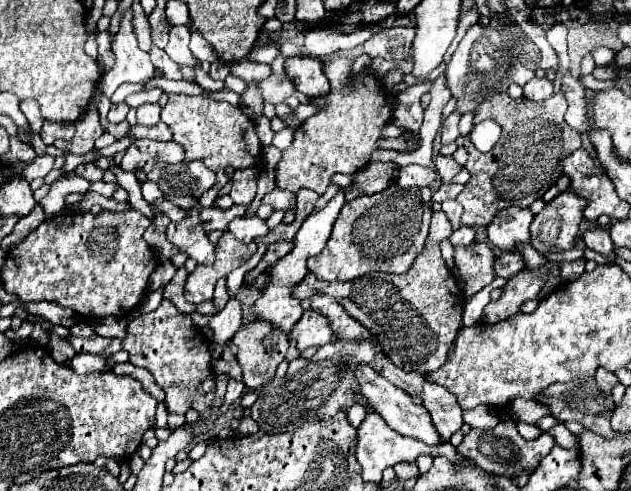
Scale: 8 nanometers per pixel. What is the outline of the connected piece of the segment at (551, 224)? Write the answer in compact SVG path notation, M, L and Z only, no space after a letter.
M569 190L547 202L531 222L531 246L541 256L571 250L577 240L583 206L585 200Z

